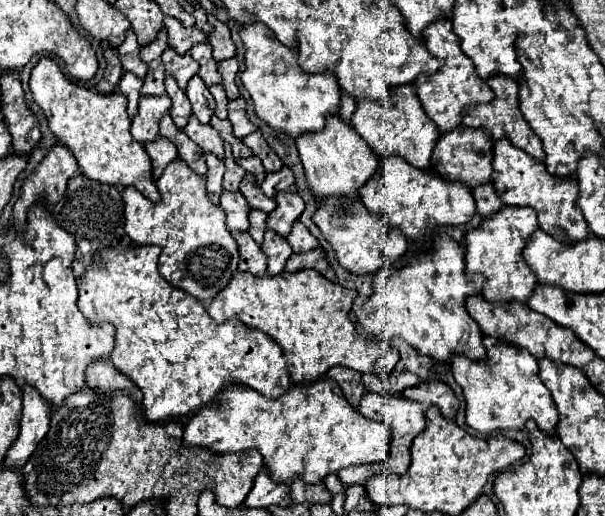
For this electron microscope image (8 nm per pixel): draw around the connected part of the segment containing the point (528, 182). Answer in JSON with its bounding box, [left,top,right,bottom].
[494,139,588,241]

